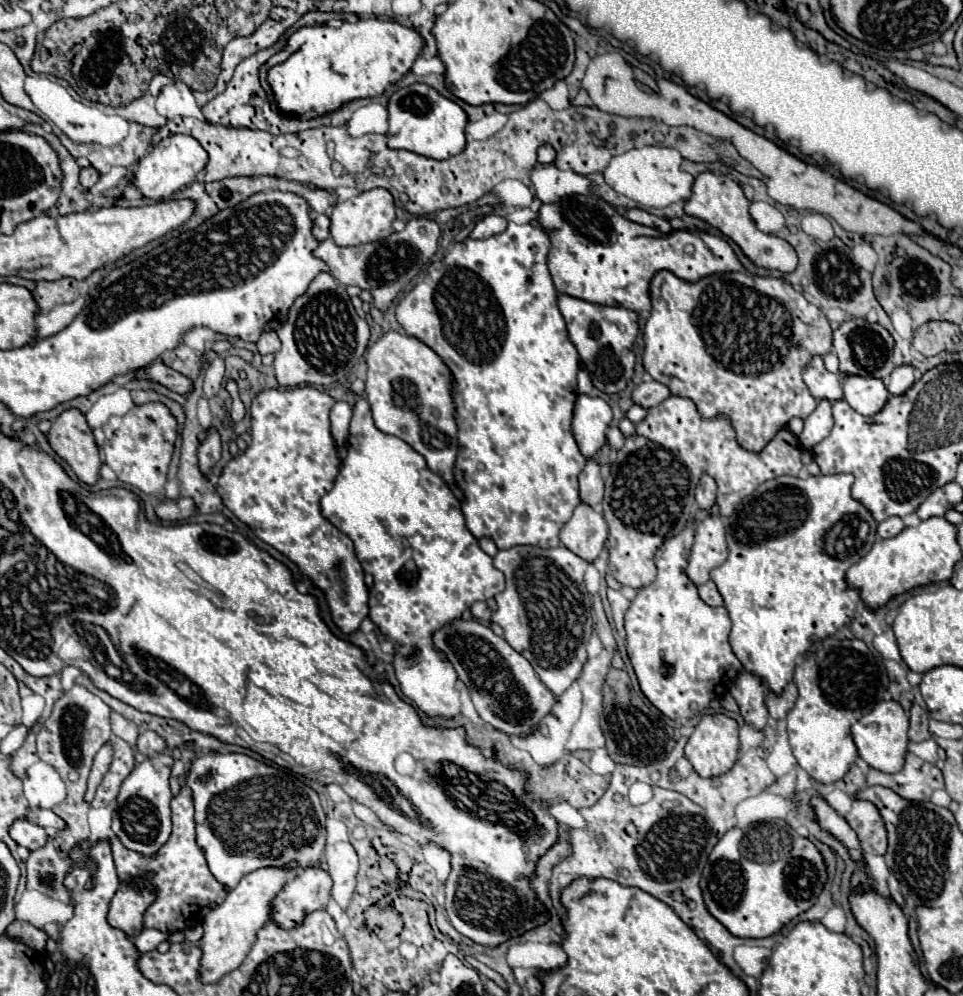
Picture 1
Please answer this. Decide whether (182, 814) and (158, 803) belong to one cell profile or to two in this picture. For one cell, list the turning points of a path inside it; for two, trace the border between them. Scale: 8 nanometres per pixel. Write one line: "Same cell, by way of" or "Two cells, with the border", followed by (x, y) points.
Two cells, with the border (130, 850), (152, 858), (159, 853), (160, 847), (163, 847), (164, 843), (168, 842), (172, 832), (172, 810), (170, 803), (173, 797)

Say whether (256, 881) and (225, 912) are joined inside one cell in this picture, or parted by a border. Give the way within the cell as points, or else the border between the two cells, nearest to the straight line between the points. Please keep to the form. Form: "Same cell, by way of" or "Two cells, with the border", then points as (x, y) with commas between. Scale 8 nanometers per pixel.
Same cell, by way of (246, 895)

